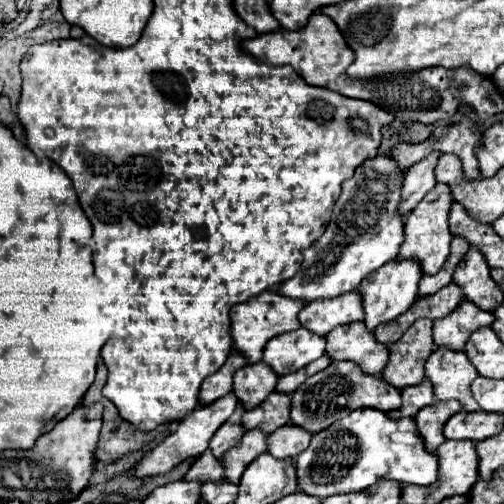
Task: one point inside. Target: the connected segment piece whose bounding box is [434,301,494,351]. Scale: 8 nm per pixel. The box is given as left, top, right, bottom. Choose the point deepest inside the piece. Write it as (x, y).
(453, 330)

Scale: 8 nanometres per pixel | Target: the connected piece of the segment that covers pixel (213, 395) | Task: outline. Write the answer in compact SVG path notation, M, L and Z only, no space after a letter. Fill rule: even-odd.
M232 351L228 361L212 375L208 375L200 387L200 403L212 403L216 401L218 397L224 397L228 391L232 391L232 375L236 369L244 367L246 365L246 359L238 353L238 351Z

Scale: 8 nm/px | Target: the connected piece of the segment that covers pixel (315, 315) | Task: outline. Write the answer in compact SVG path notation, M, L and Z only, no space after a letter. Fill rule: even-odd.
M348 291L334 299L316 299L300 311L298 319L310 331L328 335L336 325L364 321L362 295L358 291Z

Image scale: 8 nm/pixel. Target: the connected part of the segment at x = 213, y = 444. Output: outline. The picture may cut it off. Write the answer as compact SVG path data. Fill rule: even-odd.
M238 403L238 409L236 409L234 417L232 417L230 421L226 421L226 423L214 433L214 437L210 439L210 449L212 449L212 453L214 453L218 459L220 459L230 447L234 447L234 445L242 439L242 435L246 433L246 429L244 429L244 425L242 425L242 421L240 421L240 417L242 417L244 411L246 411L244 405Z

